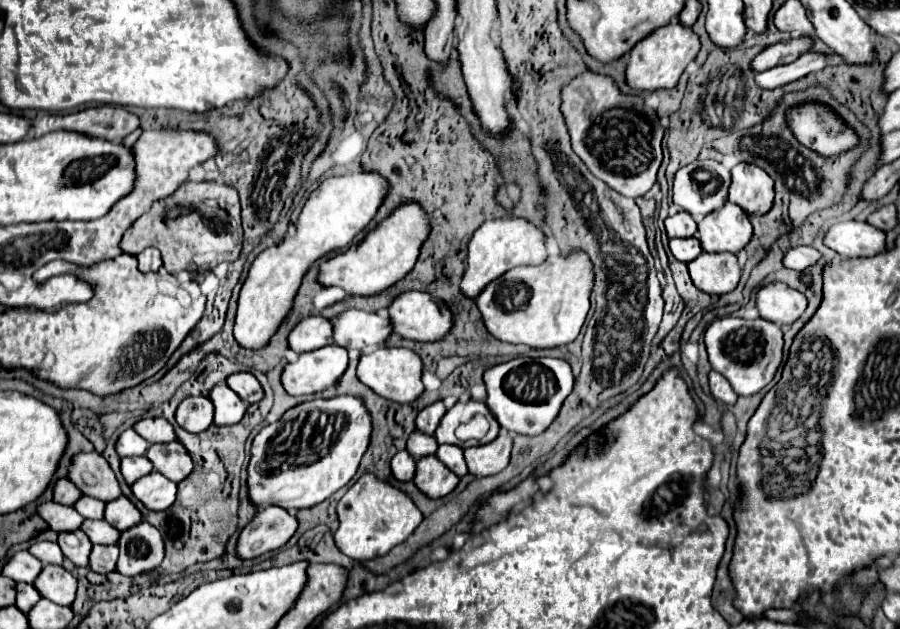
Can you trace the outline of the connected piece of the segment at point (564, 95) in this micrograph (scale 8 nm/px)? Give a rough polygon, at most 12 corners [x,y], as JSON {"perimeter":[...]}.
{"perimeter":[[610,76],[560,90],[572,150],[622,196],[644,196],[664,128]]}

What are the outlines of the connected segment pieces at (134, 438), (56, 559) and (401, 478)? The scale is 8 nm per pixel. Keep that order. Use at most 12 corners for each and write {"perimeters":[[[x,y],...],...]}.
{"perimeters":[[[132,428],[118,436],[118,456],[144,456],[144,442]],[[34,542],[28,552],[42,564],[62,564],[56,542]],[[402,450],[392,458],[392,474],[398,482],[414,478],[416,462]]]}

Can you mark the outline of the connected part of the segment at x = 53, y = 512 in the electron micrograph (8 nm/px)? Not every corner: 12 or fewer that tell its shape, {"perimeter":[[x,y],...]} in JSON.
{"perimeter":[[40,504],[36,514],[54,532],[80,528],[80,514],[72,506]]}

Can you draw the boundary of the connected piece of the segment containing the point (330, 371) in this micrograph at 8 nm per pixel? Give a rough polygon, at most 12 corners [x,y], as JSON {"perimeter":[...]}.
{"perimeter":[[330,344],[304,352],[282,370],[290,396],[334,386],[348,352]]}

